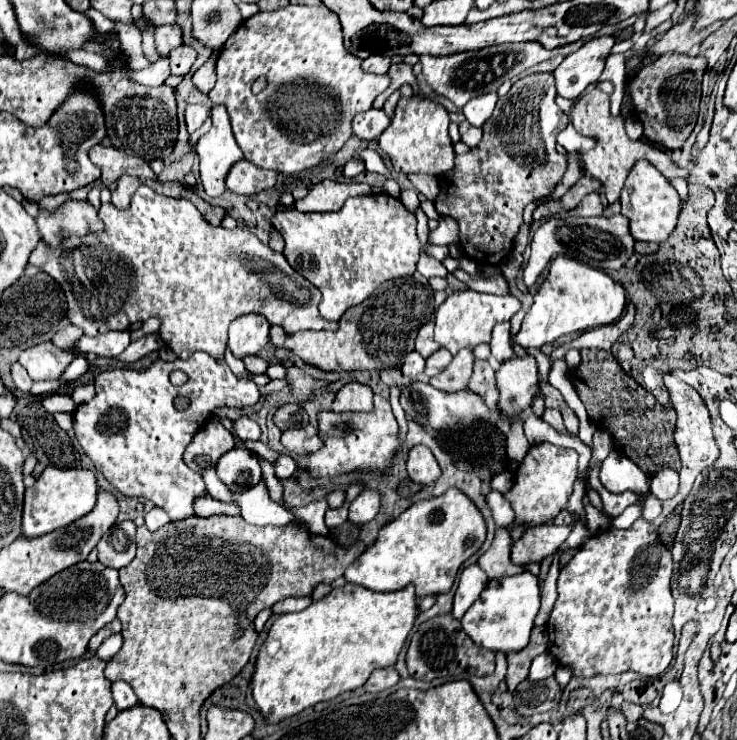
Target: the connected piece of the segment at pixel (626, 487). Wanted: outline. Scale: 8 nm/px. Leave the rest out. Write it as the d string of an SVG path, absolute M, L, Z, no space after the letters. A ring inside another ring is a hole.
M611 451L599 471L601 485L611 493L633 491L641 499L649 493L649 477L621 451Z

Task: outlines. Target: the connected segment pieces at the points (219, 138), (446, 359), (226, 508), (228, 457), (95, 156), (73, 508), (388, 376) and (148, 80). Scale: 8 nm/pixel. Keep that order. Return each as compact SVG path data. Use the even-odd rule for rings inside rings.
M215 105L211 111L213 127L197 141L197 155L201 159L201 183L207 195L217 197L225 189L225 175L231 165L243 159L243 153L233 137L227 107Z
M439 349L435 351L431 357L427 357L427 367L425 367L425 375L427 377L435 377L439 375L449 363L451 363L453 355L447 349Z
M205 491L205 495L197 497L195 503L193 503L193 509L197 515L203 515L203 517L209 517L209 515L217 515L217 513L239 513L239 509L233 505L227 505L227 503L221 503L221 501L215 501L211 499L211 495Z
M235 447L225 453L217 463L217 477L231 491L245 491L251 485L257 485L261 479L261 465L257 455L243 447Z
M109 145L91 147L89 159L101 169L101 181L105 187L115 183L123 175L131 175L139 179L157 179L155 175L159 175L163 169L163 161L153 161L149 167L149 163L145 163L143 159L135 159L125 151L119 151Z
M47 467L33 487L25 491L23 505L23 535L25 537L41 537L59 527L73 523L75 519L87 515L95 507L97 499L97 479L93 471L87 469L57 469Z
M385 369L385 371L381 371L381 381L387 387L401 385L403 383L403 373L401 373L401 369Z
M159 59L157 63L143 71L131 71L131 79L145 87L159 87L170 74L169 59Z

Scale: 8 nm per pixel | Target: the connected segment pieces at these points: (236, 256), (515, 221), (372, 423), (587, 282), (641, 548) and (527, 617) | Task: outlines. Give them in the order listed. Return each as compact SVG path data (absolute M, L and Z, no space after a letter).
M145 184L138 187L131 201L129 209L117 209L111 203L103 203L99 211L99 219L105 223L103 231L87 233L83 237L69 235L63 249L61 245L49 247L39 241L29 257L31 265L43 269L61 285L67 297L67 319L81 327L85 335L97 337L107 331L125 331L137 321L159 317L161 339L179 359L189 359L195 351L223 357L229 323L249 311L265 315L271 325L283 325L287 333L337 327L337 323L323 319L317 311L321 299L319 289L303 279L287 263L283 253L275 253L269 245L263 245L249 229L215 227L199 215L199 209L191 201L159 195Z
M533 73L513 83L505 97L499 97L493 115L483 125L483 139L467 155L455 157L455 167L439 175L439 195L435 209L459 223L459 249L477 265L497 265L513 249L515 235L523 223L523 207L539 197L549 195L561 181L567 157L555 151L555 137L567 125L567 115L555 103L557 89L553 73Z
M375 395L375 409L363 415L335 415L333 411L323 411L319 413L319 437L323 439L323 447L309 457L297 457L297 465L309 467L315 477L319 475L341 475L357 469L385 469L393 457L393 453L399 449L399 439L397 439L397 421L393 417L391 405L387 399L381 395Z
M559 255L551 263L549 275L541 285L541 289L537 291L535 303L527 311L521 331L513 337L513 343L521 345L523 349L541 347L563 335L613 323L619 319L623 307L625 307L625 289L617 281L613 281L607 273L599 269L593 269L585 263Z
M637 519L629 529L607 529L589 539L575 557L561 569L557 583L557 603L547 621L549 653L565 667L573 669L575 677L593 677L635 671L647 677L663 673L673 659L673 595L669 579L673 559L669 549L659 541L651 523Z
M523 571L513 577L503 579L491 579L479 599L469 607L469 611L463 615L461 625L465 633L473 639L475 645L491 649L491 651L521 651L529 643L529 635L533 629L533 619L541 605L541 587L539 579Z

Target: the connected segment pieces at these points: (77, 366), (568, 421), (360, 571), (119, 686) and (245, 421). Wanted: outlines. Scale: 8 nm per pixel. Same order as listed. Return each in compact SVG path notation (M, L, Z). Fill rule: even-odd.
M75 357L75 359L71 361L71 365L67 367L67 371L61 375L61 379L65 379L65 381L75 381L75 379L79 379L81 375L85 375L87 369L89 369L87 357Z
M563 407L561 411L565 411L565 427L567 427L569 435L577 437L579 435L579 419L577 419L577 415L569 407Z
M449 489L439 497L417 501L397 519L383 525L377 541L345 569L343 577L345 581L381 593L415 585L417 597L441 595L453 587L461 563L469 559L483 545L483 541L485 521L479 509L461 491Z
M115 681L115 683L111 685L111 689L113 689L115 707L117 707L119 711L129 709L129 707L135 707L135 705L139 703L137 697L133 695L133 689L131 689L129 683L125 683L125 681Z
M241 417L241 419L235 421L233 433L235 433L241 441L245 441L245 439L259 439L261 429L259 429L259 425L257 425L255 421L251 421L249 417Z

